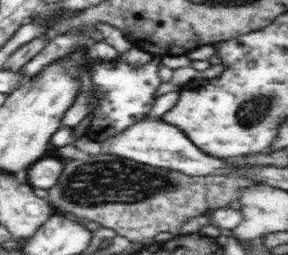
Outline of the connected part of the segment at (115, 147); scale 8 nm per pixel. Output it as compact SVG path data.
M160 118L143 119L136 125L129 126L122 133L117 133L110 142L100 142L100 153L118 155L148 166L164 170L178 170L190 176L206 176L207 174L230 175L230 159L219 159L198 150L176 126L170 126Z

